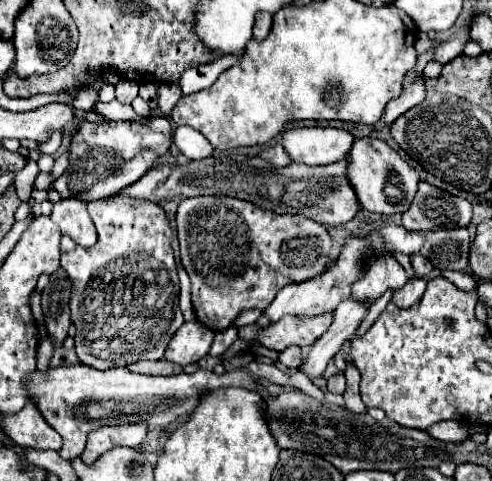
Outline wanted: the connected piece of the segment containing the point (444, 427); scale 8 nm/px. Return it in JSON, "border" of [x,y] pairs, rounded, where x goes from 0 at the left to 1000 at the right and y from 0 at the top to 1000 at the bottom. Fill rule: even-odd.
{"border":[[[892,877],[864,898],[896,919],[941,919],[953,906],[953,886],[937,886],[937,877]]]}

